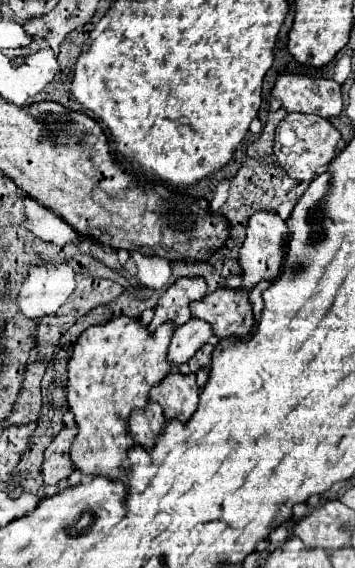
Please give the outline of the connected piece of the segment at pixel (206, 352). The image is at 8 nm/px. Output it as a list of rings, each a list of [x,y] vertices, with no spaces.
[[[204,344],[204,346],[194,354],[194,358],[190,358],[190,362],[186,362],[186,366],[180,366],[180,368],[178,368],[178,372],[182,372],[182,374],[196,374],[198,386],[202,388],[202,386],[208,382],[212,352],[214,352],[214,346],[212,346],[212,344]]]

